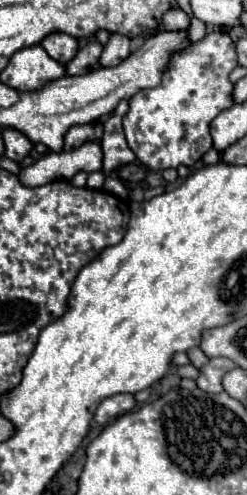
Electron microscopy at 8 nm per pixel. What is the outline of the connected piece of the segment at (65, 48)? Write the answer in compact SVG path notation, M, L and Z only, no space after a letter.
M51 33L51 35L47 35L47 37L41 41L41 45L43 45L43 49L45 49L55 61L59 61L59 63L63 63L63 65L69 63L69 61L75 57L77 49L79 49L77 39L71 37L71 35L67 35L67 33Z

